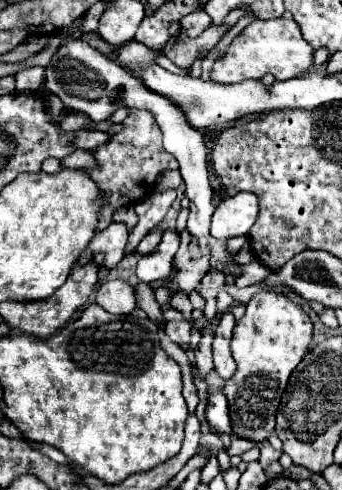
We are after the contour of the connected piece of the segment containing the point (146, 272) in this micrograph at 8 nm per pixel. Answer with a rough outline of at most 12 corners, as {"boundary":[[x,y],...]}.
{"boundary":[[175,228],[163,230],[155,252],[137,264],[141,282],[163,280],[181,244]]}

